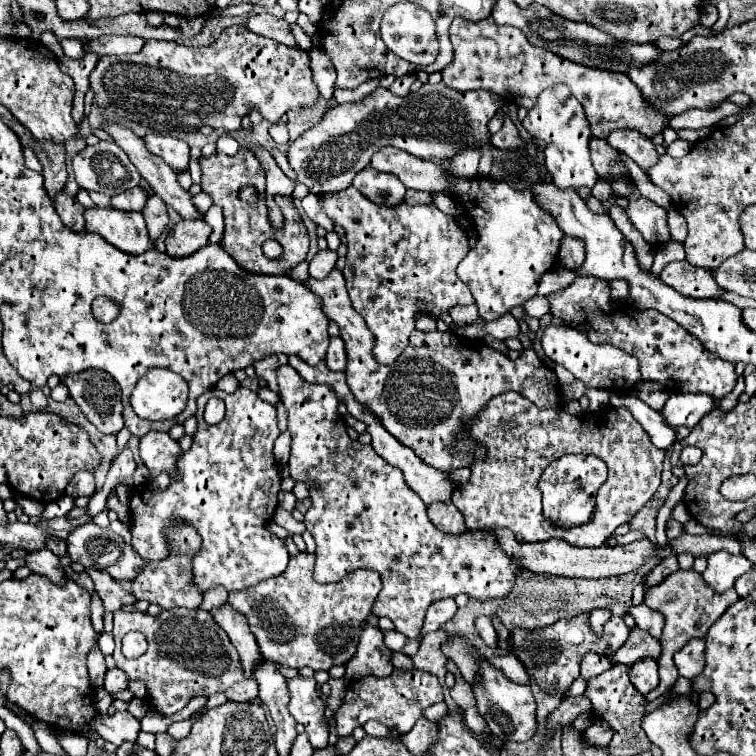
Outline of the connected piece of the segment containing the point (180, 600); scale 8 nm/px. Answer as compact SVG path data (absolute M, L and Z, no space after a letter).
M182 519L167 529L166 538L169 544L170 553L162 561L148 563L136 579L130 581L132 595L136 599L146 599L148 603L158 603L162 609L172 607L186 607L186 609L198 609L202 603L202 593L190 583L190 561L192 555L198 551L201 545L201 538L196 529L186 524Z

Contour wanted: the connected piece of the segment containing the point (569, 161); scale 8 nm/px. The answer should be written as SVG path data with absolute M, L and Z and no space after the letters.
M556 85L540 93L538 103L528 111L528 115L522 121L522 127L528 131L528 135L536 141L544 141L544 153L546 153L546 167L552 175L552 185L558 189L574 189L580 187L592 189L598 181L598 175L590 161L590 127L588 119L584 115L584 109L580 107L580 101L570 93L568 87Z

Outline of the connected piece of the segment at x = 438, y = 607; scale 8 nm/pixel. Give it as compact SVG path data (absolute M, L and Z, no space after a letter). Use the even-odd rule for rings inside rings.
M453 598L436 601L426 612L424 631L422 633L426 635L426 633L435 632L440 629L442 623L449 621L457 609L457 604Z

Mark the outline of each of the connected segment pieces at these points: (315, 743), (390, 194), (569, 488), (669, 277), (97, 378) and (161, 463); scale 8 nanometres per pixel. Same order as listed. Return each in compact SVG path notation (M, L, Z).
M308 677L288 679L288 711L306 727L306 735L314 749L328 747L328 729L324 725L324 703L316 693L316 681Z
M372 167L362 169L352 183L364 197L368 197L374 203L386 205L386 207L394 207L398 203L404 201L404 193L406 187L400 183L398 177L394 175L384 175Z
M564 455L554 461L538 481L544 495L544 517L556 527L580 527L588 523L594 515L594 499L604 477L606 465L590 455Z
M688 261L668 263L660 273L660 279L664 279L664 283L668 283L678 293L694 299L714 299L726 293L722 287L716 287L712 271L694 267Z
M88 369L76 375L68 375L62 379L62 383L68 385L70 397L78 403L86 419L104 435L116 435L124 427L122 419L122 395L120 395L120 385L106 373L106 371L96 371Z
M148 431L148 435L140 437L140 457L148 467L150 475L158 475L162 471L174 475L176 457L182 453L178 441L174 441L164 431Z

